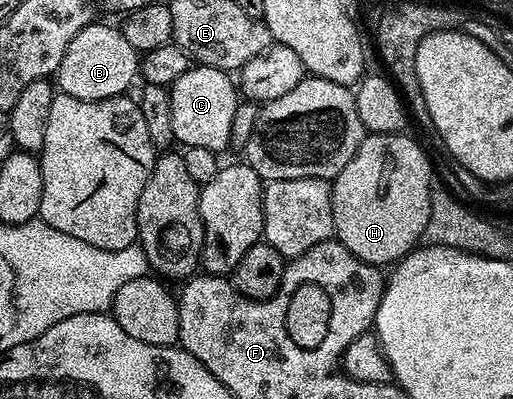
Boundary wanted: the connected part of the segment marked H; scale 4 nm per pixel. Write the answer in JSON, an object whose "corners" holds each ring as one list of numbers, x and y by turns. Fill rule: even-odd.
{"corners":[[365,134,346,169,331,180,334,235,354,257,377,265,395,264,424,239,434,190,428,155,408,136]]}

